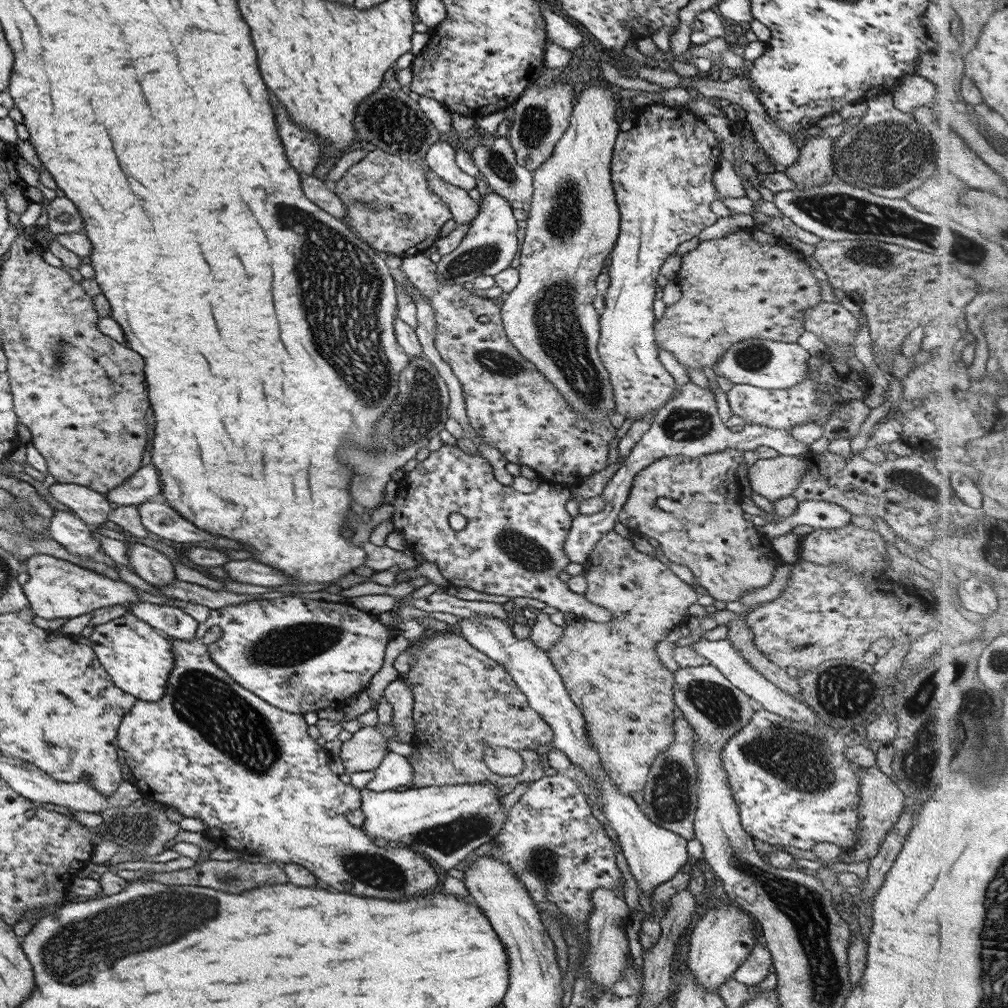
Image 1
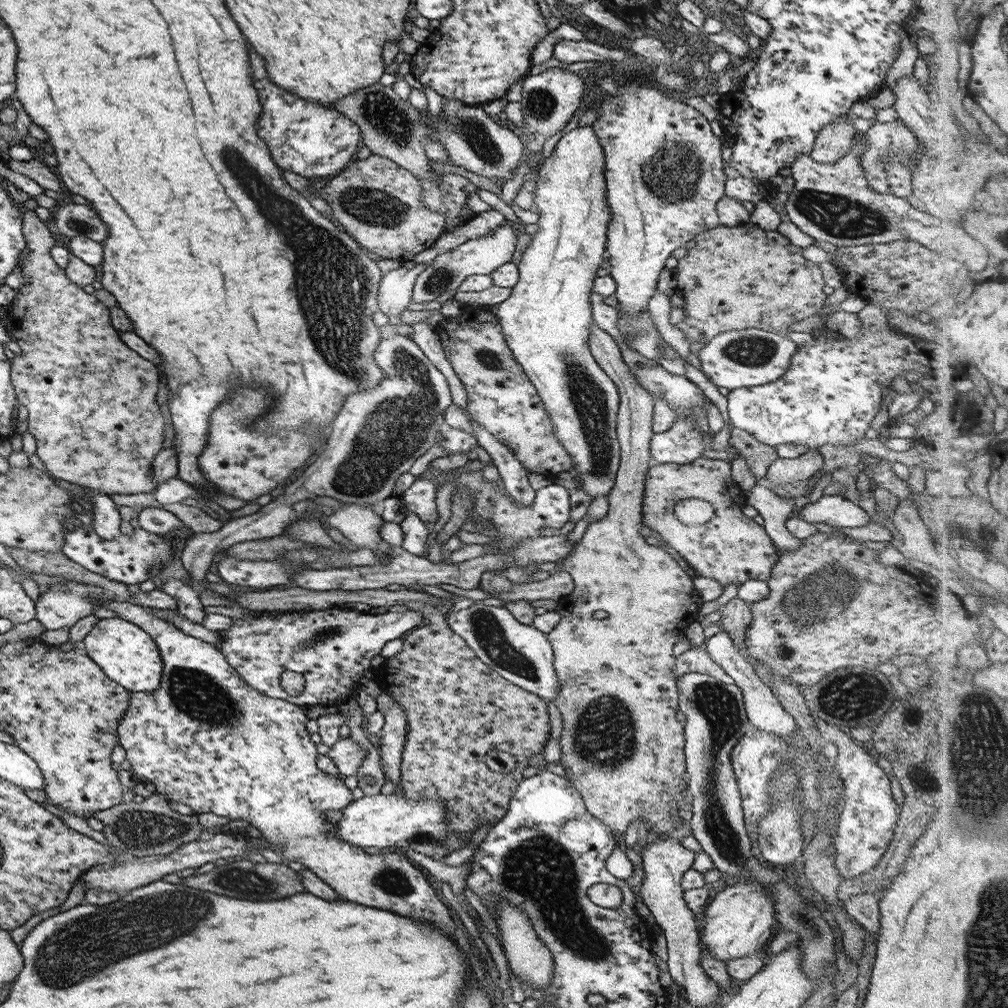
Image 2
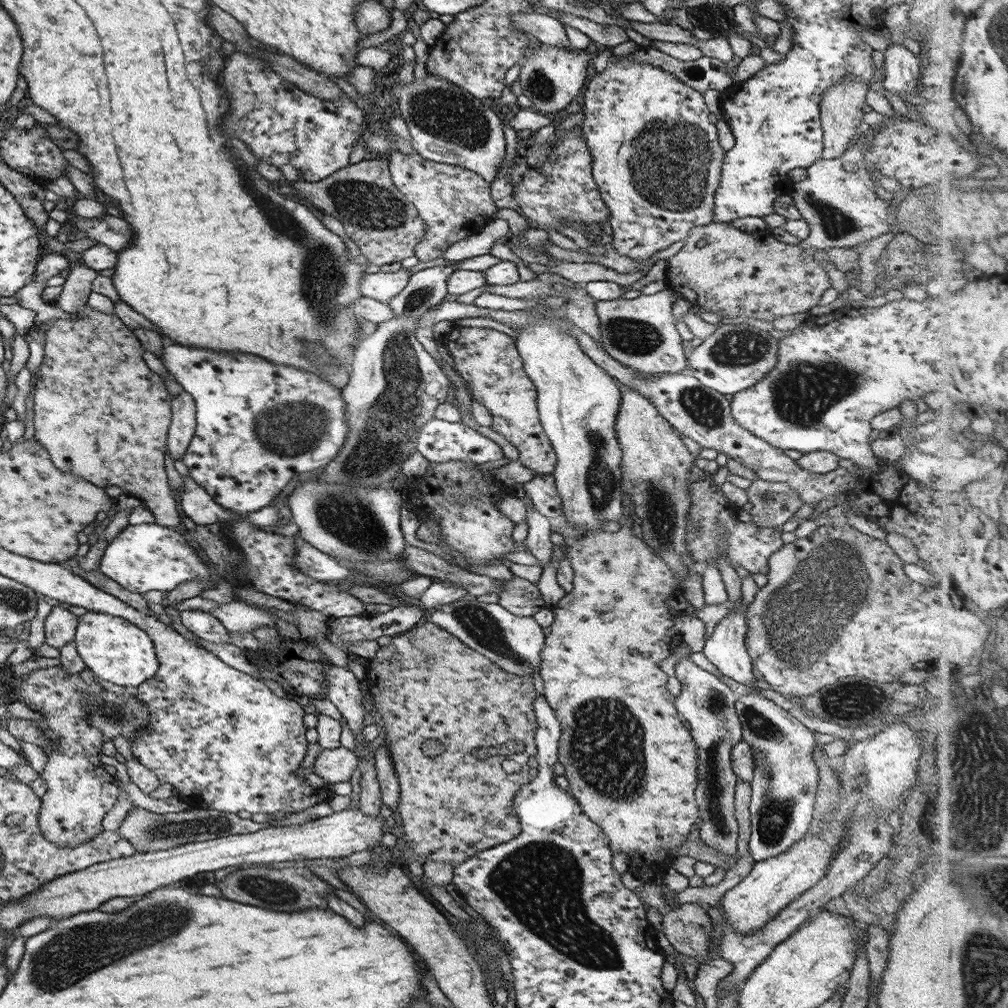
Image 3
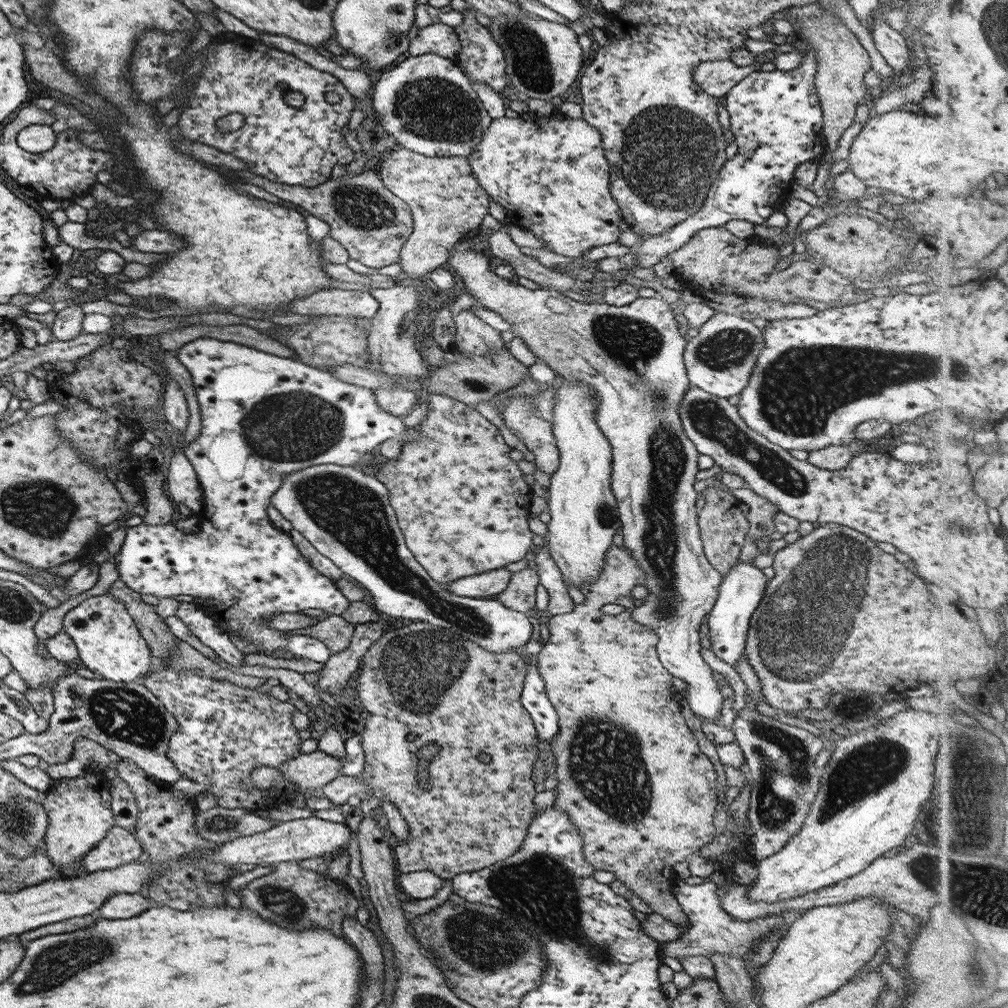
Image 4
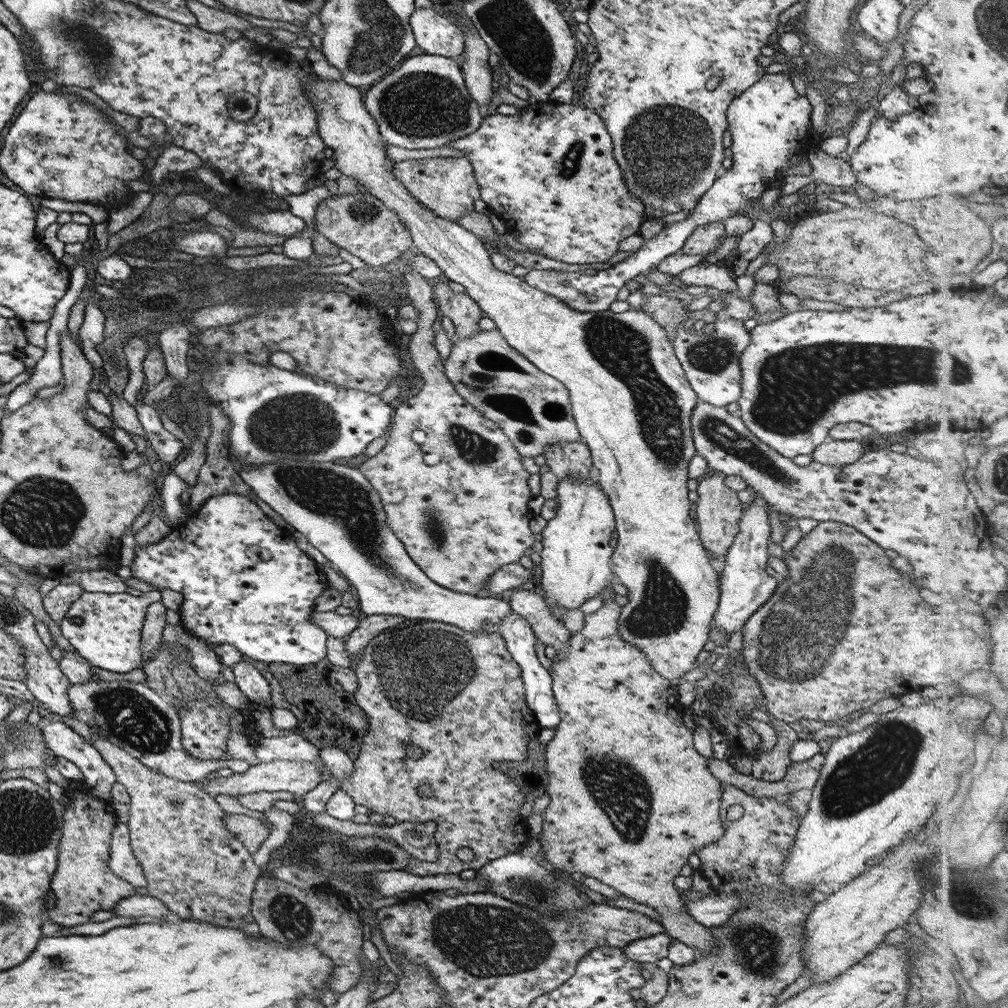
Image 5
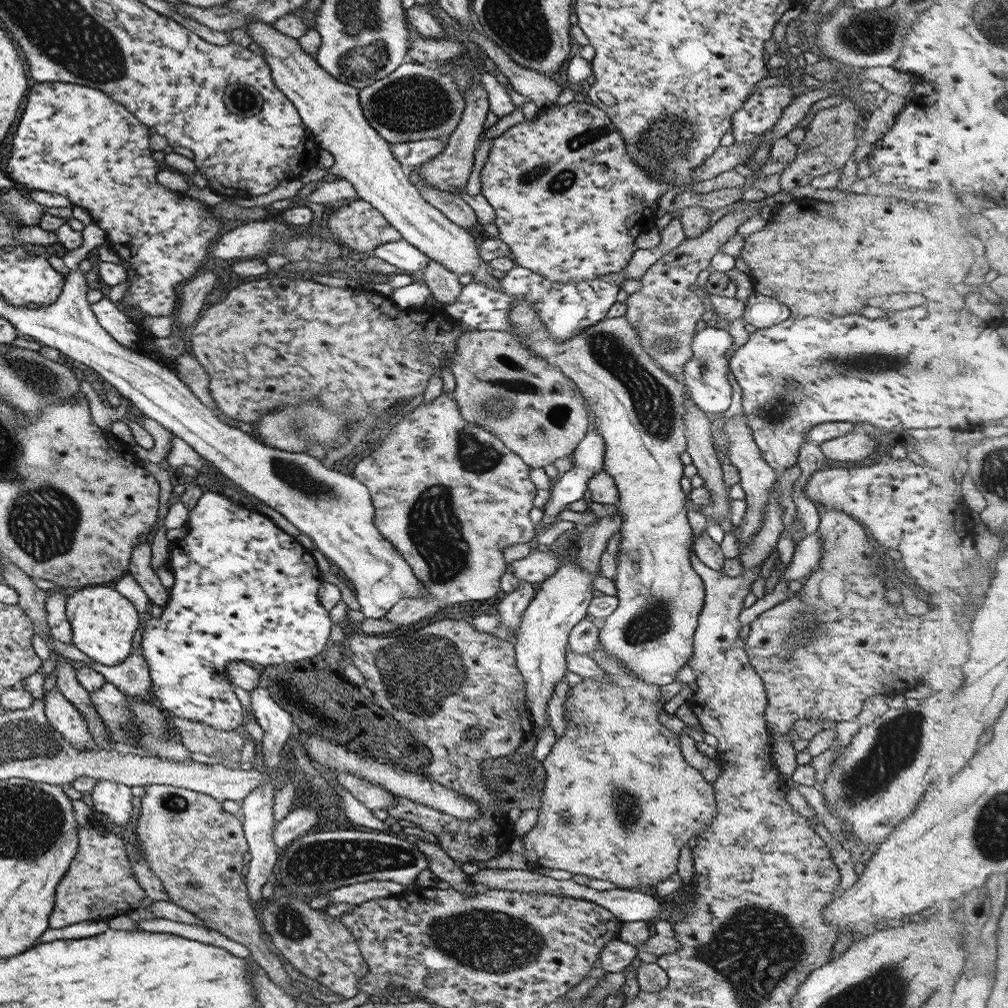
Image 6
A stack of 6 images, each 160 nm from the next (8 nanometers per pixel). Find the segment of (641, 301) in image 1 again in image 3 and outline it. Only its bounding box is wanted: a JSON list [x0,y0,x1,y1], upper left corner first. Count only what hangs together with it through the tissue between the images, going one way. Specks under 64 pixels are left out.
[580,54,724,260]

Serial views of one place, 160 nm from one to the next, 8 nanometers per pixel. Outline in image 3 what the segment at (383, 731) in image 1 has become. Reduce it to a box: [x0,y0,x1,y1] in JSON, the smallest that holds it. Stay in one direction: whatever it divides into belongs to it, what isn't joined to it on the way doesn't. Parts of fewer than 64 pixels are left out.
[311,745,356,786]

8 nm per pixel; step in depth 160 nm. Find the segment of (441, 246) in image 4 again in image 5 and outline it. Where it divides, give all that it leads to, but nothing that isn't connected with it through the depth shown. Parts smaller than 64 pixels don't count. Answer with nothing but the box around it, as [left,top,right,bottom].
[357,158,538,596]

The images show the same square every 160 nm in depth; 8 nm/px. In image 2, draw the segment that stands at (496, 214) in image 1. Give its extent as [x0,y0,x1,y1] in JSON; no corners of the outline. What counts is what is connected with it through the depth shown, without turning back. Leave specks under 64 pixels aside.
[410,222,515,303]

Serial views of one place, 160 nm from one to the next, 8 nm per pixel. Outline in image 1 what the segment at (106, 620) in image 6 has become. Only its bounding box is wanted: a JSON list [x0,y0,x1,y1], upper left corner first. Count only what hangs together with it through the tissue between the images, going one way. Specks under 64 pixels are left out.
[87,613,173,702]

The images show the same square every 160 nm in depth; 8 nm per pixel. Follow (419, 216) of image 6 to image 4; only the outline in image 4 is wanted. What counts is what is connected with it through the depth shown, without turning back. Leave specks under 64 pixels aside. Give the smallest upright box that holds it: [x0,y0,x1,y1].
[445,238,724,722]

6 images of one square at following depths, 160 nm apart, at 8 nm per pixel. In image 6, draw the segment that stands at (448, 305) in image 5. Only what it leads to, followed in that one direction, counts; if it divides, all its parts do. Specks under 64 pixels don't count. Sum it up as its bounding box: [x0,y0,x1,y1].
[421,258,461,305]

